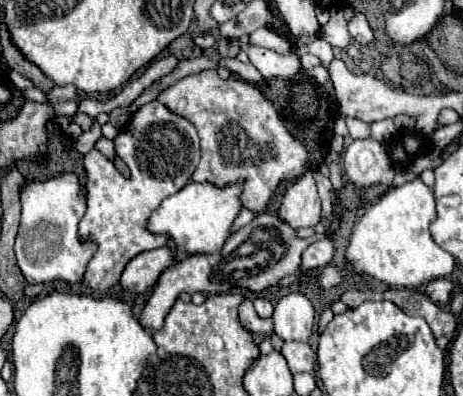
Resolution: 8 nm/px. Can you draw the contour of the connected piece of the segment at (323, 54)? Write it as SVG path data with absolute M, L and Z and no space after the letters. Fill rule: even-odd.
M315 38L315 40L313 40L313 44L309 44L305 50L307 50L307 52L311 52L311 54L315 54L315 56L323 62L323 66L325 66L325 68L327 68L327 66L329 66L329 62L333 60L333 46L331 46L329 42L325 42L323 38Z

